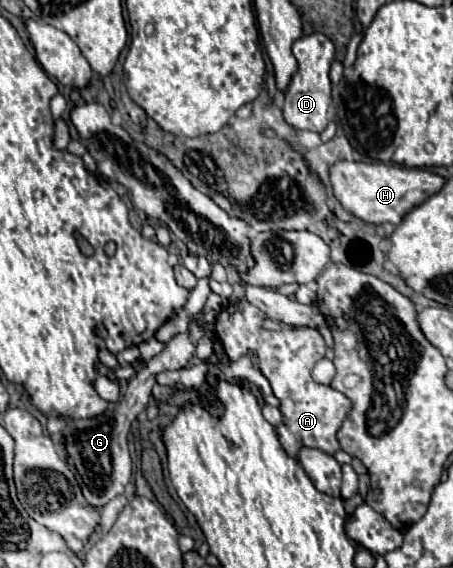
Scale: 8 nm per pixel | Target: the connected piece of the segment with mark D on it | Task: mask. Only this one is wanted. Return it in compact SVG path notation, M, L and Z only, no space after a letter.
M315 32L309 36L301 36L293 44L293 54L299 62L299 70L291 78L291 84L285 92L285 104L283 104L283 116L287 124L291 124L297 130L311 130L311 132L323 132L329 124L327 110L331 104L331 80L329 80L329 68L335 56L333 42Z

